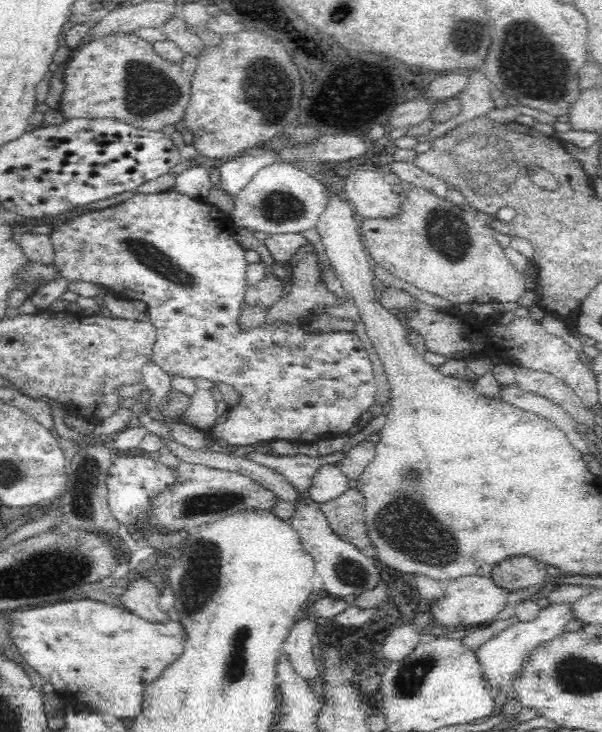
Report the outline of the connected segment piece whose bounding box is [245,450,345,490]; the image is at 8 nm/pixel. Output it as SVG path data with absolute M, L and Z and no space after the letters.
M340 450L334 452L334 454L320 455L320 458L308 458L301 453L293 456L277 457L273 454L262 454L254 451L246 452L245 457L252 458L252 462L275 469L294 484L296 488L307 490L312 476L314 476L314 472L318 470L320 464L339 464L345 454Z

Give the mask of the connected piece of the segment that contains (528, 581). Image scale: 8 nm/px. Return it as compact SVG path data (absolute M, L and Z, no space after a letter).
M527 556L506 559L490 575L507 593L542 584L550 579L546 573L546 565Z

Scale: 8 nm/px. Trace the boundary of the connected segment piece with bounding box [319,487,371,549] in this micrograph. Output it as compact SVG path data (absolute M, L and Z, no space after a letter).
M348 488L341 496L326 503L320 503L319 509L329 520L330 526L339 537L364 549L371 545L365 527L365 499L360 489Z

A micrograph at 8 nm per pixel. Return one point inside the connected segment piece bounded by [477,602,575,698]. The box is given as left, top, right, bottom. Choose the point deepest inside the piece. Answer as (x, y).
(501, 655)

